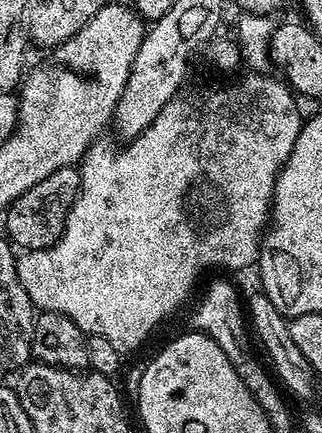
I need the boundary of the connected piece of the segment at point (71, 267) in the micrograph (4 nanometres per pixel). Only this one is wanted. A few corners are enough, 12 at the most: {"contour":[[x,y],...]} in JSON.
{"contour":[[249,71],[94,141],[33,306],[129,355],[261,252],[303,119]]}

